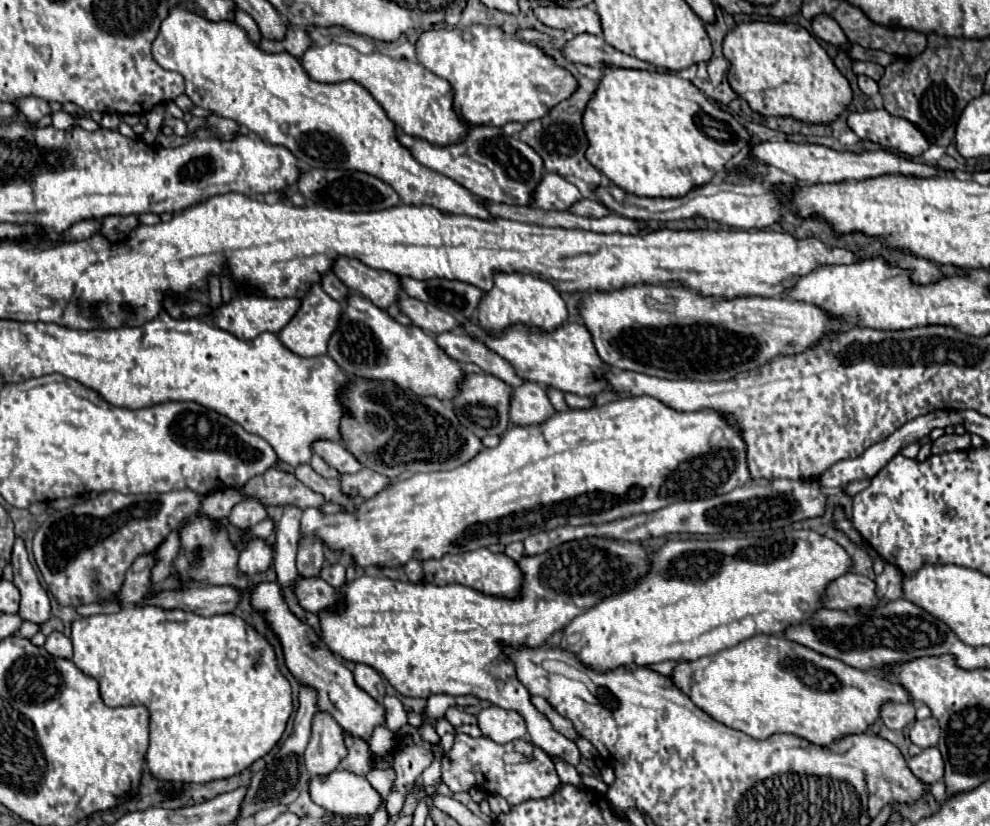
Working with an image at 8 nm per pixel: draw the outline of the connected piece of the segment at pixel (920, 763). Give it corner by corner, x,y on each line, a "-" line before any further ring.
928,747
918,757
912,757
908,761
908,769
928,785
942,781
944,777
944,761
936,747

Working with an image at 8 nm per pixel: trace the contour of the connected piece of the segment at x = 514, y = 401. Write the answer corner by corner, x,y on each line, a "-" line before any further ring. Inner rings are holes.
522,383
520,387
512,389
510,421
514,425
542,423
552,413
554,407
540,383

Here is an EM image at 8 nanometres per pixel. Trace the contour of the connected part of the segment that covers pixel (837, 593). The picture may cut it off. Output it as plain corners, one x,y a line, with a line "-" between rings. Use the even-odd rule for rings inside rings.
844,573
842,577
828,583
828,587
822,593
822,605
826,609
850,609
850,607
876,607
876,591
874,581
856,575
856,573

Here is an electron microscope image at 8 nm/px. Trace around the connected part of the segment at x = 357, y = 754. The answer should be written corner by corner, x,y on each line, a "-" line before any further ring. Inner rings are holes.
344,731
344,745
348,749
348,755
340,761
340,769
346,769
356,775
368,775
372,771
372,757
370,757
368,741
348,735

